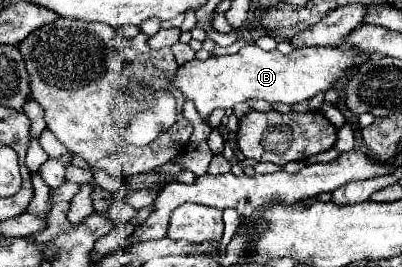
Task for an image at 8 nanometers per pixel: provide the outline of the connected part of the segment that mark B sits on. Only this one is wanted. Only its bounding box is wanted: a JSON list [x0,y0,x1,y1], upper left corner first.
[169,44,363,118]

